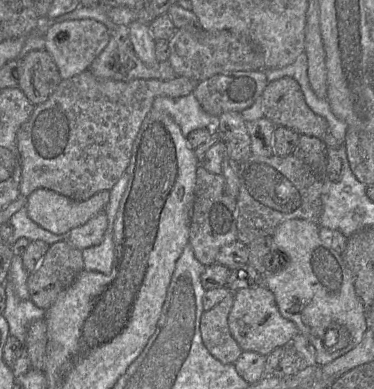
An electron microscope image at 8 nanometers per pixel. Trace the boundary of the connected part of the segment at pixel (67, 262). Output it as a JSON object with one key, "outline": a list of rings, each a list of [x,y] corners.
{"outline":[[[68,240],[50,245],[38,267],[28,277],[31,301],[48,309],[84,270],[82,251]]]}

